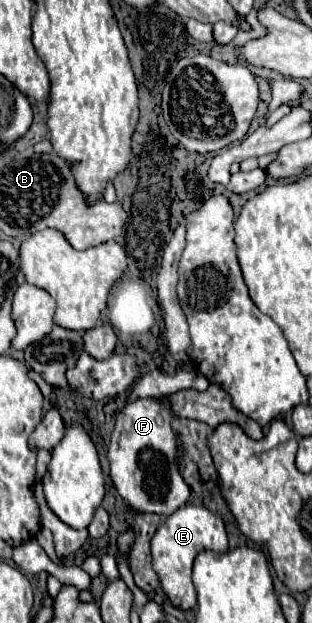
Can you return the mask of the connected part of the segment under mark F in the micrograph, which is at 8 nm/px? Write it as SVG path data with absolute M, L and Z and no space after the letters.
M154 397L136 399L116 415L116 427L108 447L110 477L116 491L136 511L172 515L190 497L190 489L178 471L176 435L170 427L172 417L174 411L168 401Z

